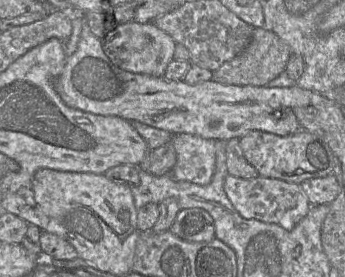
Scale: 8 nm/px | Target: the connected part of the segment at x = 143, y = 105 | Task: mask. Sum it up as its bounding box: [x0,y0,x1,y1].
[55,17,314,140]

